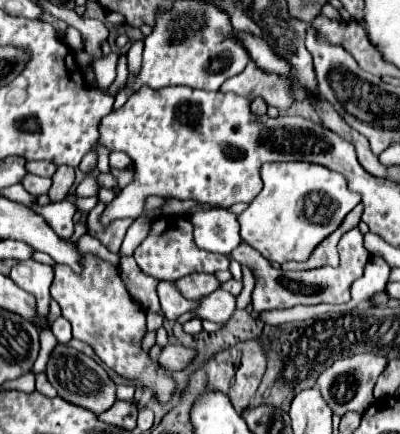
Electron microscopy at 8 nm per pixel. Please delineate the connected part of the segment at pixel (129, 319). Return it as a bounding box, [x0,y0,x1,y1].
[51,253,175,401]

